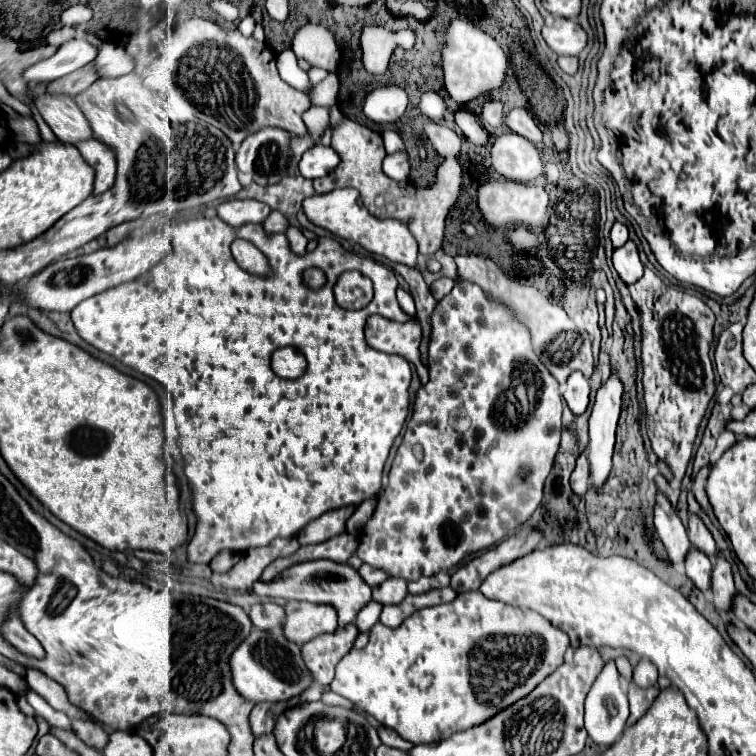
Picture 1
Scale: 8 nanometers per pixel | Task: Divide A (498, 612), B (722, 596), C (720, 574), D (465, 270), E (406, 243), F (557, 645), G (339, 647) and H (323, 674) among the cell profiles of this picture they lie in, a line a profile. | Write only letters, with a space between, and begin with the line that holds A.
A F
B C
D
E
G H

